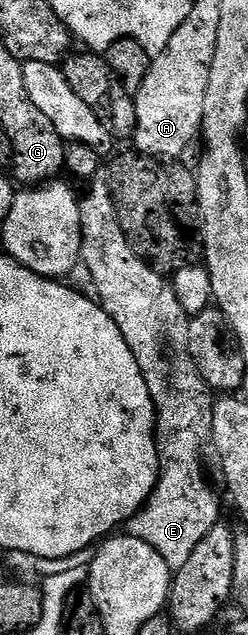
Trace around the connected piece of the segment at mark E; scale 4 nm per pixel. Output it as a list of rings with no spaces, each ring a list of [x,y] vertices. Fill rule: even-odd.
[[[98,176],[92,179],[90,186],[93,187],[89,195],[80,199],[81,262],[93,277],[96,301],[101,303],[111,320],[115,320],[119,332],[123,332],[123,340],[127,340],[147,380],[149,395],[157,410],[157,487],[144,506],[129,519],[127,534],[151,544],[151,548],[163,556],[170,571],[176,572],[187,564],[191,552],[199,548],[199,540],[203,540],[220,519],[217,517],[221,514],[221,506],[205,479],[205,466],[201,463],[205,446],[207,450],[213,437],[215,398],[188,353],[165,354],[165,338],[177,346],[186,345],[190,315],[183,312],[183,304],[179,304],[172,285],[161,279],[162,271],[133,251],[117,215],[111,182],[105,176]]]

